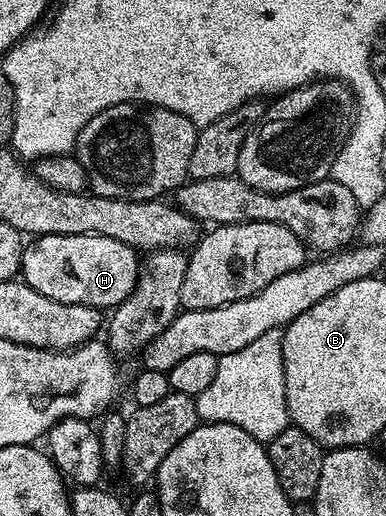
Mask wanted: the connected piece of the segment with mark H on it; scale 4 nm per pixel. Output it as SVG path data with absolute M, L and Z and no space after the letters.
M42 234L33 242L36 243L29 245L22 256L19 277L27 286L34 288L34 292L50 296L50 300L58 300L62 304L115 308L124 303L130 292L134 292L142 258L133 246L122 244L122 240L93 234Z

